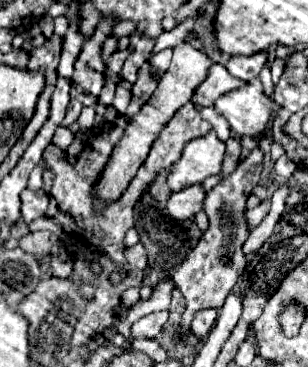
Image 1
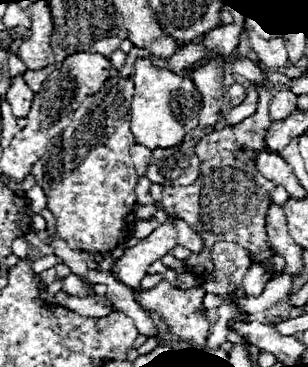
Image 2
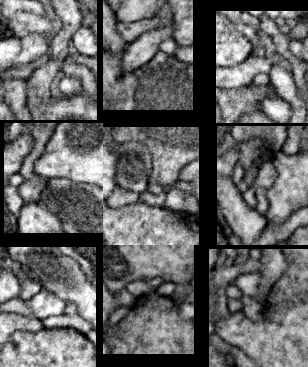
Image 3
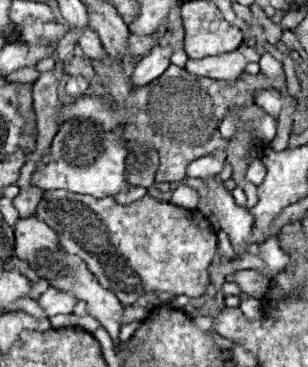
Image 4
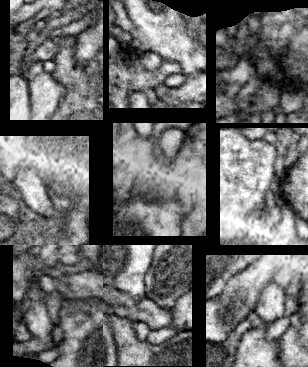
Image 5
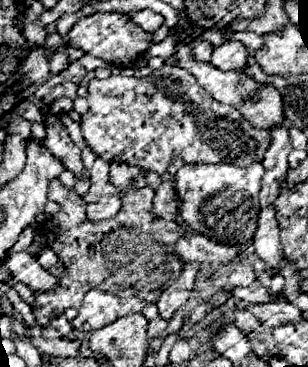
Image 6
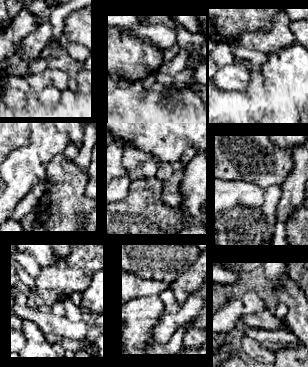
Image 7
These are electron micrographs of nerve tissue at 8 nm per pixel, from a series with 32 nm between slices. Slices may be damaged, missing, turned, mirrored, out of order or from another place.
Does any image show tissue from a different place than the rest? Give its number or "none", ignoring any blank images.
1

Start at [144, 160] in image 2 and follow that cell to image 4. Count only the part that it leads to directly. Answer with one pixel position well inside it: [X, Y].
[131, 194]

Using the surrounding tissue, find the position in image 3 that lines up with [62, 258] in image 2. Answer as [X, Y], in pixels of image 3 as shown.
[218, 289]

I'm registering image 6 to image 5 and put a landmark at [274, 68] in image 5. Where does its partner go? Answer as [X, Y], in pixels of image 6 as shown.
[10, 96]

